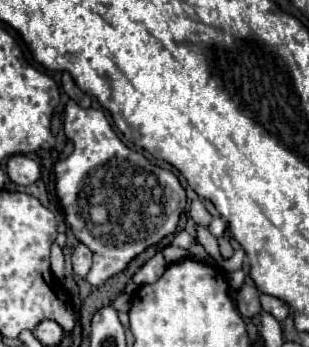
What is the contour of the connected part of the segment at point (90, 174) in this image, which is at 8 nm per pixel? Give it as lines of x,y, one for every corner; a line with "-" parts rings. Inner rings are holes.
70,101
64,115
64,133
74,141
74,151
54,165
56,197
76,239
94,253
94,265
86,275
88,285
102,287
110,277
124,271
136,255
176,231
180,213
186,207
186,191
172,171
152,165
142,153
126,147
100,109
82,109

